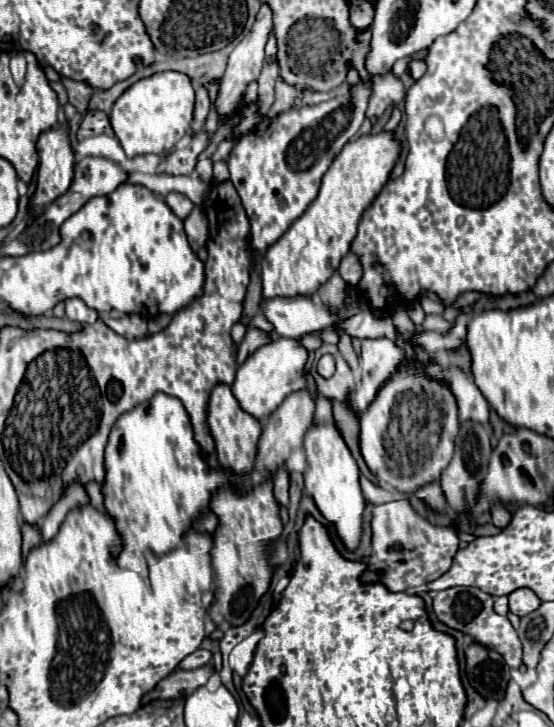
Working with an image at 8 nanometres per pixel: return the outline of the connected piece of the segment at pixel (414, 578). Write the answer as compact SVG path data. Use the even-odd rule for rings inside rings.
M392 501L392 503L384 503L384 505L376 505L372 509L372 521L370 521L370 529L372 529L372 545L370 545L370 555L364 559L366 561L366 571L362 573L362 581L364 583L382 583L386 585L388 591L402 591L402 593L412 593L410 589L418 589L428 585L430 581L442 577L450 565L452 559L458 551L458 535L452 527L438 527L428 523L424 517L420 517L408 501Z

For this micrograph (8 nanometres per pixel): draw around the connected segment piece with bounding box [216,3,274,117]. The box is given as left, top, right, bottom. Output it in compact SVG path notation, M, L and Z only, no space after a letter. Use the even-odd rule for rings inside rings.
M264 3L256 15L256 21L250 29L250 33L234 47L234 51L230 53L230 59L228 59L228 67L226 67L226 73L222 77L222 83L220 83L220 91L218 91L218 99L216 99L216 109L218 109L218 115L220 117L226 117L228 113L236 111L236 105L240 103L240 97L244 93L244 89L248 87L250 81L258 79L262 67L264 67L264 47L268 43L268 37L270 33L274 31L274 21L272 21L272 9Z

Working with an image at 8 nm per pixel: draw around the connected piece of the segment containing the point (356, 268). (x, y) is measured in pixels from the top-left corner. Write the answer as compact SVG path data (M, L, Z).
M348 253L344 259L342 259L342 263L340 263L340 267L338 267L338 273L342 275L342 279L348 283L348 285L358 285L360 283L360 279L362 279L362 263L360 263L360 259L354 255L354 253Z

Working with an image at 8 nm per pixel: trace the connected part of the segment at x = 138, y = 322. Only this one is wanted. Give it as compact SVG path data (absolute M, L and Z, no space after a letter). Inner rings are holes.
M100 315L102 321L126 339L142 339L146 335L146 321L140 315L124 315L120 319L112 319L108 315Z

